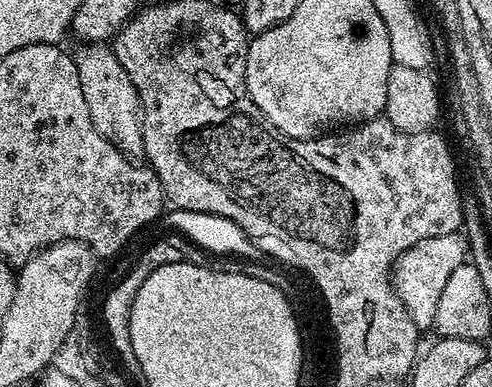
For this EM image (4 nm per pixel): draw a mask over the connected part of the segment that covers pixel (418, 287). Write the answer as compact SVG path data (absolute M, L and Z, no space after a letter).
M464 233L447 236L431 236L431 240L419 240L415 248L403 252L393 267L393 289L397 291L399 300L407 308L407 312L415 320L418 328L432 327L436 320L436 308L439 307L440 296L447 280L460 265L467 262L469 244Z

